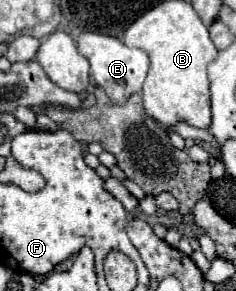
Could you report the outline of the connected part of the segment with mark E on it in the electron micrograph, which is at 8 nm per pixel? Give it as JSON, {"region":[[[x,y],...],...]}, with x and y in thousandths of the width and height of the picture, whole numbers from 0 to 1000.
{"region":[[[373,107],[331,127],[331,182],[373,203],[381,251],[390,251],[407,292],[424,292],[458,320],[475,354],[525,361],[551,326],[593,320],[602,285],[627,251],[627,216],[636,216],[627,189],[602,168],[559,168],[559,162],[534,162],[492,127]]]}

